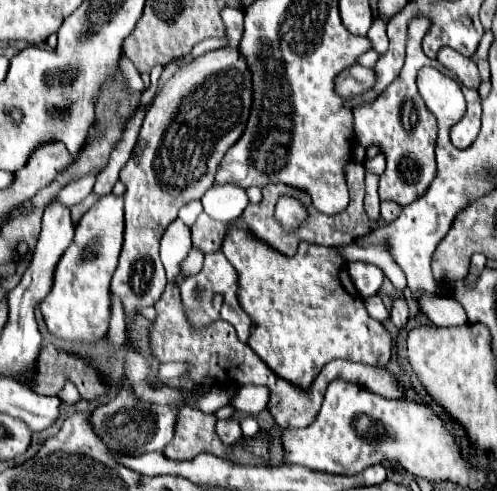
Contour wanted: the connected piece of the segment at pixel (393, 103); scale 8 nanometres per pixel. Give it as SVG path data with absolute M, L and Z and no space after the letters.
M413 21L409 23L409 37L407 37L407 59L403 65L403 71L399 77L375 99L375 103L367 103L367 107L357 107L353 111L355 117L355 139L359 145L369 147L373 143L379 145L379 149L385 153L387 169L379 179L379 199L381 201L395 201L399 205L409 205L415 199L419 199L437 173L435 163L435 139L437 139L437 125L433 121L431 111L425 107L415 77L421 67L435 67L441 73L451 75L437 59L431 59L421 49L421 37L423 31L413 27Z

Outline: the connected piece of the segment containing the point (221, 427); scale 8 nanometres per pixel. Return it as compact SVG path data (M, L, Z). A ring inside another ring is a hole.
M221 419L217 421L217 435L225 445L233 445L241 437L241 427L235 419Z

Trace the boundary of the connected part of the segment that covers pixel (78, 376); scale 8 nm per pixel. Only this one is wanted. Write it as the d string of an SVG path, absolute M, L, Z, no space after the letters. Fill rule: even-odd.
M43 343L41 357L37 361L35 391L41 395L59 395L65 379L71 379L79 393L89 401L105 391L97 371L87 365L87 361L57 351L51 343Z

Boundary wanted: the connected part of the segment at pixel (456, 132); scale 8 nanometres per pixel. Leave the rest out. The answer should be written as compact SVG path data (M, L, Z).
M461 85L465 101L467 101L467 113L459 123L453 125L453 145L471 145L479 133L481 125L481 97L475 89L469 89Z

